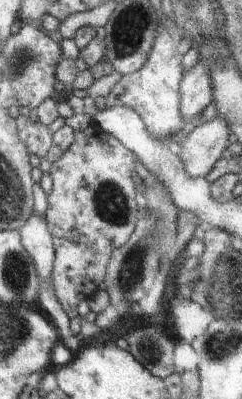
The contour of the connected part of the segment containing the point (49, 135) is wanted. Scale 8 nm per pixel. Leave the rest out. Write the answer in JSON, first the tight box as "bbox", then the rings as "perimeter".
{"bbox":[18,115,55,159],"perimeter":[[[20,115],[18,127],[20,137],[32,154],[36,154],[42,159],[47,158],[53,145],[55,145],[54,133],[49,130],[49,126],[43,124],[39,118],[33,120],[31,116]]]}

